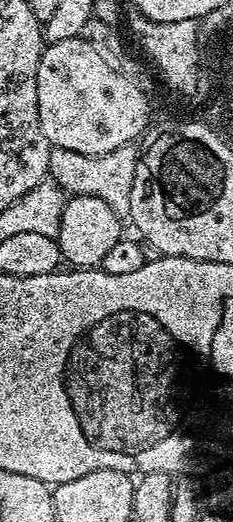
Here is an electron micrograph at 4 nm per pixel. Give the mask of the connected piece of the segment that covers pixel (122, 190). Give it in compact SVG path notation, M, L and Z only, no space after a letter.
M133 145L121 146L107 154L81 154L63 146L55 146L48 156L48 176L67 195L83 194L104 200L113 210L129 211L132 180L140 157Z

